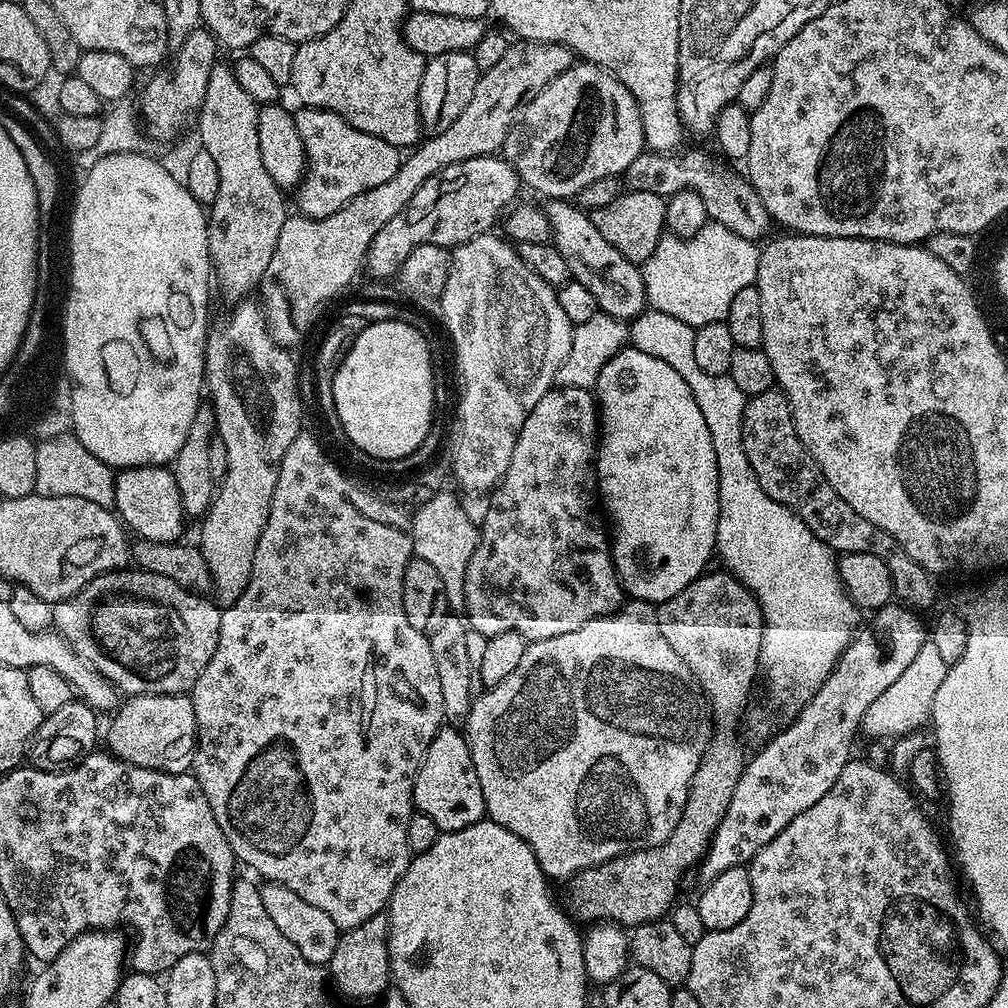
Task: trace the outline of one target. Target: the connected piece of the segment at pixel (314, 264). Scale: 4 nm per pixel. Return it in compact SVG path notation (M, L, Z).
M533 40L509 43L505 56L490 66L490 70L480 73L480 81L478 86L474 86L474 94L466 110L462 110L462 114L458 114L446 130L421 139L401 159L394 178L382 182L382 186L374 186L374 190L358 194L358 198L342 206L342 210L321 220L299 214L289 215L282 226L282 234L278 234L278 246L274 246L274 258L270 258L268 267L270 280L280 287L281 294L288 299L288 316L284 316L282 297L268 296L262 300L265 325L277 344L293 346L299 342L300 331L311 322L316 307L334 299L362 272L378 230L382 230L382 226L386 226L386 222L390 222L394 214L398 214L398 210L402 210L406 202L418 194L424 183L434 178L436 172L446 170L446 166L499 153L517 123L517 113L573 63L574 54L561 44L543 44Z

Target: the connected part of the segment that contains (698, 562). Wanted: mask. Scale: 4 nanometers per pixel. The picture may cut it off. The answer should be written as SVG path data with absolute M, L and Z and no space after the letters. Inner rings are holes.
M625 346L602 366L594 396L598 401L599 432L596 483L610 521L612 561L625 593L632 600L646 600L655 606L674 598L678 590L686 590L690 582L704 575L708 559L716 552L720 495L714 442L710 442L706 418L694 402L686 378L674 366L666 366L662 358L650 358L637 348Z

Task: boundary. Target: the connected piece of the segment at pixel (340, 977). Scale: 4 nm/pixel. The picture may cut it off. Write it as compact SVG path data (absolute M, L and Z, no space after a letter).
M381 914L362 922L362 926L341 931L338 946L326 965L327 975L336 983L336 988L352 1000L375 1001L390 987L392 971L388 957L388 917Z

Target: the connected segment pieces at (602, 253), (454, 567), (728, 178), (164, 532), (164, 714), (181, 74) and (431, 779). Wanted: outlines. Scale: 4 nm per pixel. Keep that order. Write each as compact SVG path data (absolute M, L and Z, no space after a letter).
M549 199L546 211L552 227L551 243L556 245L562 258L566 258L569 277L582 282L582 286L590 290L597 309L625 322L631 322L639 312L645 311L648 299L643 271L622 258L622 254L618 254L602 234L598 234L598 226L594 226L591 215L571 199Z
M433 491L429 500L419 504L413 512L416 513L411 513L410 531L415 559L430 562L430 566L434 566L434 571L442 577L449 609L463 609L466 566L476 549L478 525L466 518L461 497L452 492Z
M651 150L641 152L622 174L623 183L633 192L658 192L665 198L684 188L692 188L702 198L702 206L706 206L709 221L726 226L726 230L753 242L763 241L769 235L768 227L773 227L773 218L766 206L762 206L762 198L758 198L752 185L741 173L739 176L738 173L731 172L727 168L729 165L721 162L715 155L707 156L704 152L676 155L680 154L665 154Z
M164 466L151 468L130 468L115 473L114 500L125 529L137 537L150 542L177 543L184 532L184 507L180 496L176 494L174 474Z
M191 695L128 696L126 702L111 717L107 751L150 770L188 772L193 767L198 743Z
M203 26L196 28L190 34L190 38L186 38L186 42L182 42L182 46L175 49L176 65L172 68L172 77L167 80L164 76L156 76L145 86L144 93L141 94L140 100L138 99L138 112L142 117L143 127L151 139L153 136L156 140L172 140L191 120L193 123L206 98L206 82L210 82L210 70L218 63L216 48L218 49L216 37Z
M442 726L438 734L434 734L412 787L415 811L431 818L441 832L457 832L466 826L474 826L486 816L482 786L478 786L467 735L456 728L459 727Z

